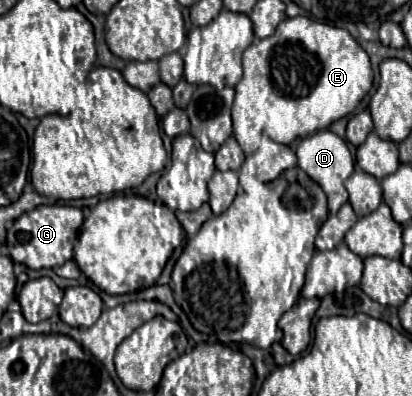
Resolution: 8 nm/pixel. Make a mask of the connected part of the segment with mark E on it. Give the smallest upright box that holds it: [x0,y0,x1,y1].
[232,17,373,155]

